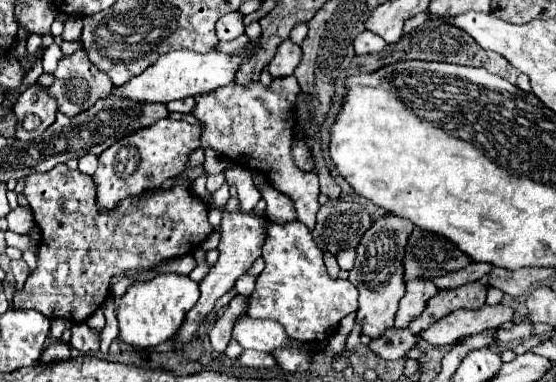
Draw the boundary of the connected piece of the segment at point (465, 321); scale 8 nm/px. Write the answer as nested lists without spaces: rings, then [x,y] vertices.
[[[483,305],[483,309],[453,311],[445,319],[435,321],[419,337],[431,345],[451,345],[459,337],[469,337],[483,333],[487,329],[497,329],[505,321],[513,319],[513,311],[505,305]]]

